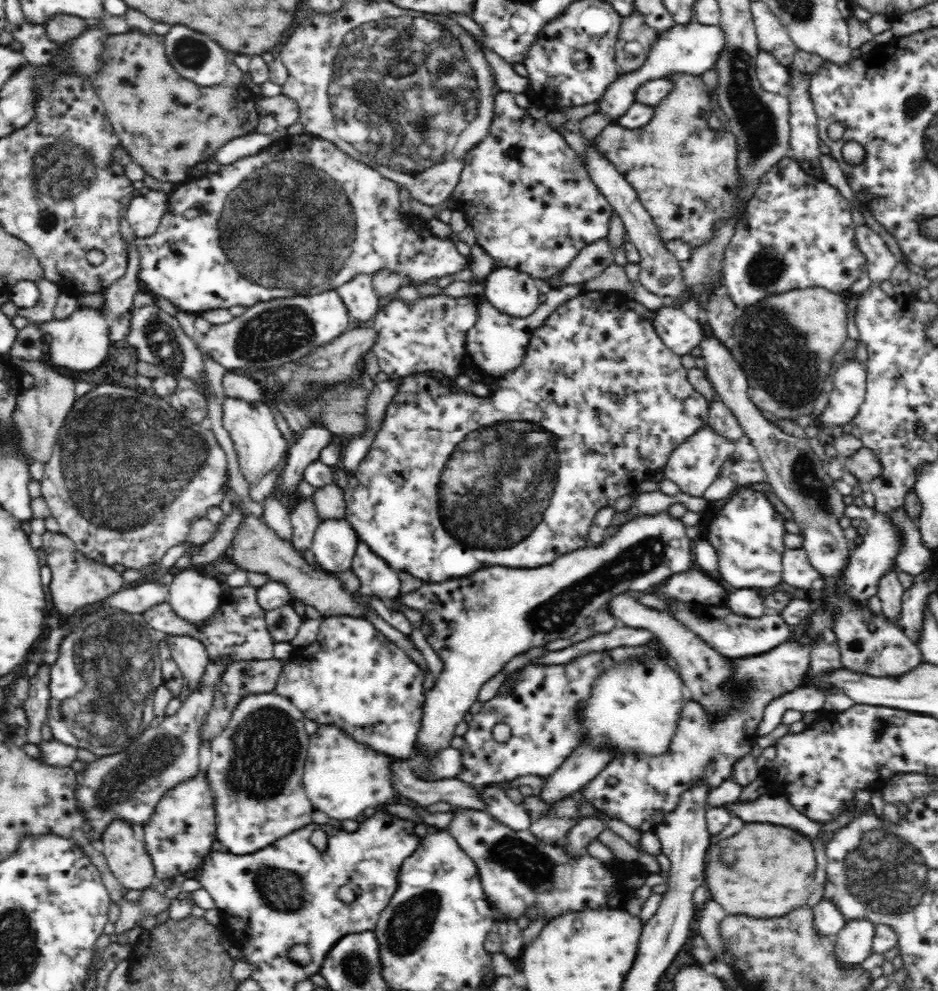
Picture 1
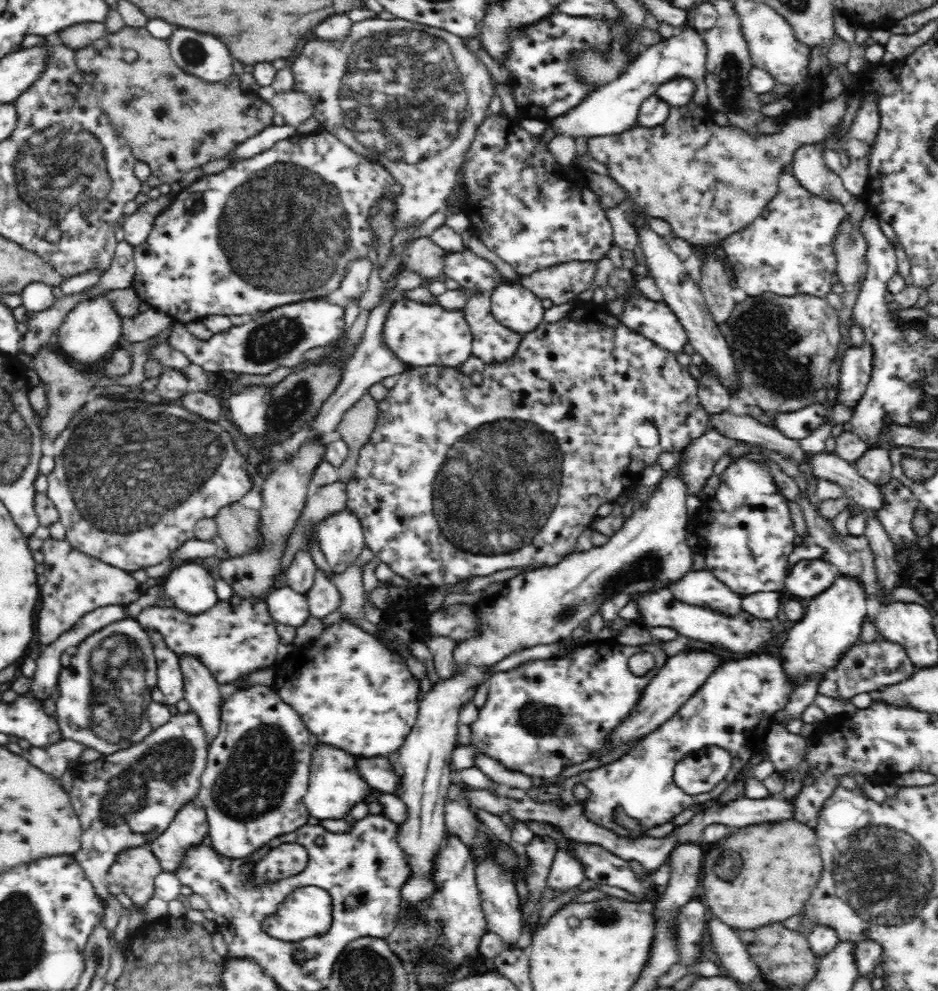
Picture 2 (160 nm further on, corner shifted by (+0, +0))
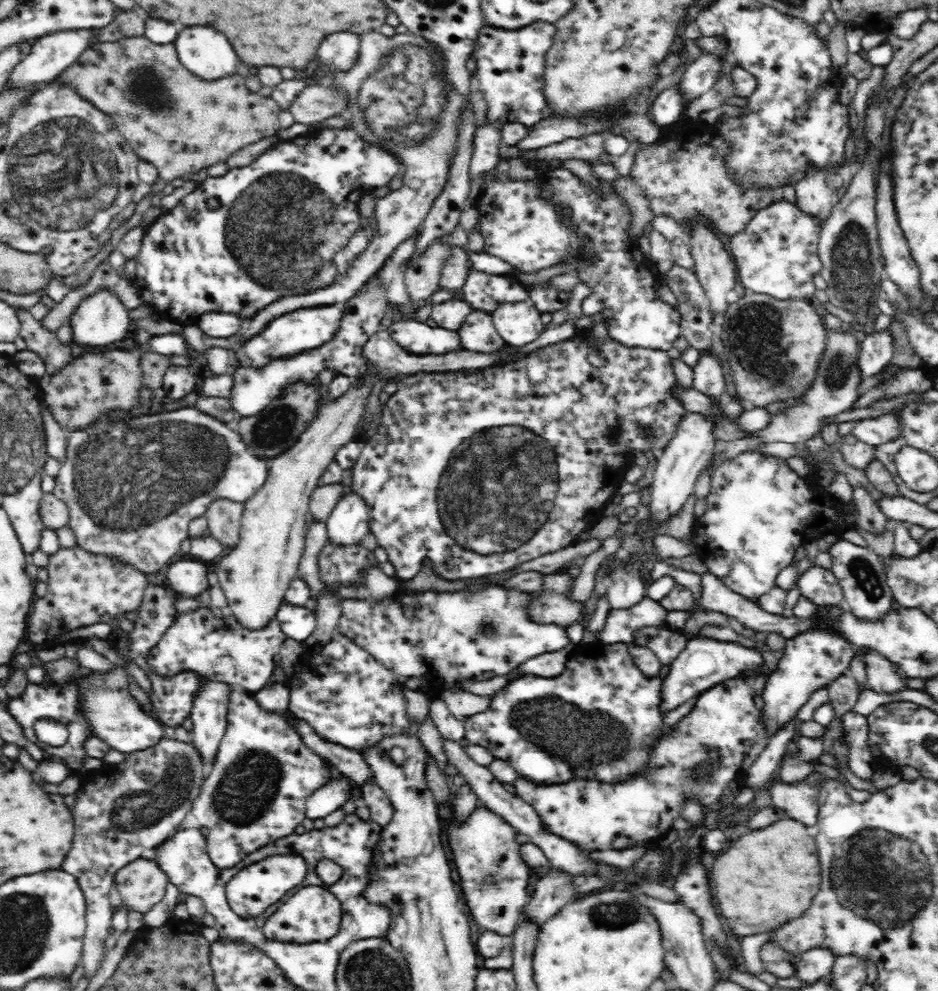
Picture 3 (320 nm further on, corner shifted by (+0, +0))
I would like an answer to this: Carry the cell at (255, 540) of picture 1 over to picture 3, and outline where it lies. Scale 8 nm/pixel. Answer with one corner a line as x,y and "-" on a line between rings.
214,500
204,516
207,520
209,534
225,546
234,546
240,540
240,518
244,510
243,502
234,500

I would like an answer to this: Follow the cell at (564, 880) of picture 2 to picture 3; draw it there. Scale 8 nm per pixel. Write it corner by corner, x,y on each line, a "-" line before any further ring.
554,868
546,878
532,882
533,892
523,908
519,922
536,923
540,928
550,920
565,904
577,899
577,893
569,885
571,875

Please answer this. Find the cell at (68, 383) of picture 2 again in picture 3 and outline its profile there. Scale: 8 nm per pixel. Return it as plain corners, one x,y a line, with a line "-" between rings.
16,308
16,312
21,324
19,336
22,337
26,342
28,350
38,354
40,359
44,361
47,374
52,375
58,373
74,359
70,343
62,344
57,337
56,332
48,330
48,328
46,328
40,321
34,318
28,309

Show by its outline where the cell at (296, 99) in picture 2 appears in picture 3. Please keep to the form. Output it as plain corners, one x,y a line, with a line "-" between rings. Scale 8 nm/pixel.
306,85
291,102
289,112
295,122
318,124
326,118
342,114
347,109
347,94
339,87
322,88

